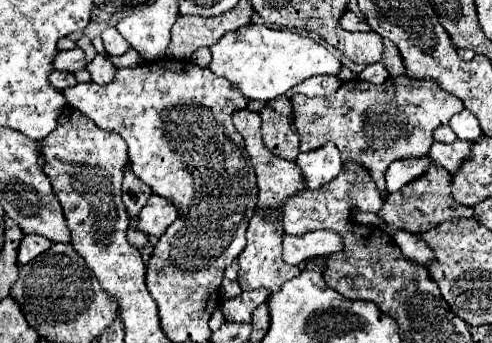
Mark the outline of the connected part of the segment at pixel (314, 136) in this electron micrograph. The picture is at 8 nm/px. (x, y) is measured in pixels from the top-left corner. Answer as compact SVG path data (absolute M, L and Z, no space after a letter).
M408 75L400 77L388 77L382 85L372 85L366 81L346 81L340 85L340 89L330 97L306 97L306 95L292 95L292 113L294 113L294 125L300 135L300 151L312 151L322 147L328 141L334 141L336 147L342 153L342 161L356 161L372 175L378 189L386 195L386 183L384 173L392 161L398 159L420 159L428 155L430 145L434 143L432 133L436 127L446 125L452 115L460 113L464 109L462 101L454 97L452 93L446 93L440 89L438 83L432 83L432 79L412 79Z

